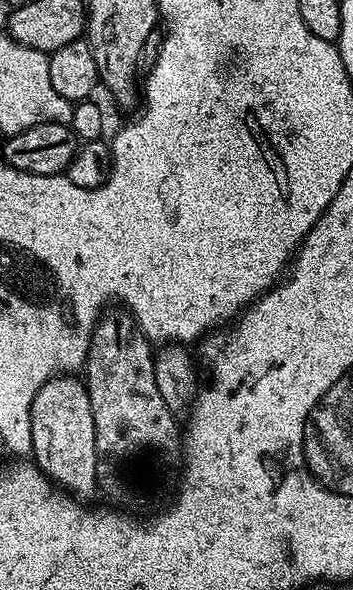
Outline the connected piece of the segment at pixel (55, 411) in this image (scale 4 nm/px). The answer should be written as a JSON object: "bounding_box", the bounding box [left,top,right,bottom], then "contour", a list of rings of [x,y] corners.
{"bounding_box":[31,373,98,497],"contour":[[[60,373],[54,379],[45,381],[41,389],[31,399],[31,455],[34,466],[38,467],[56,487],[69,495],[87,497],[83,495],[96,494],[98,477],[97,441],[94,435],[93,405],[89,405],[89,393],[82,382],[79,383],[67,373]]]}

